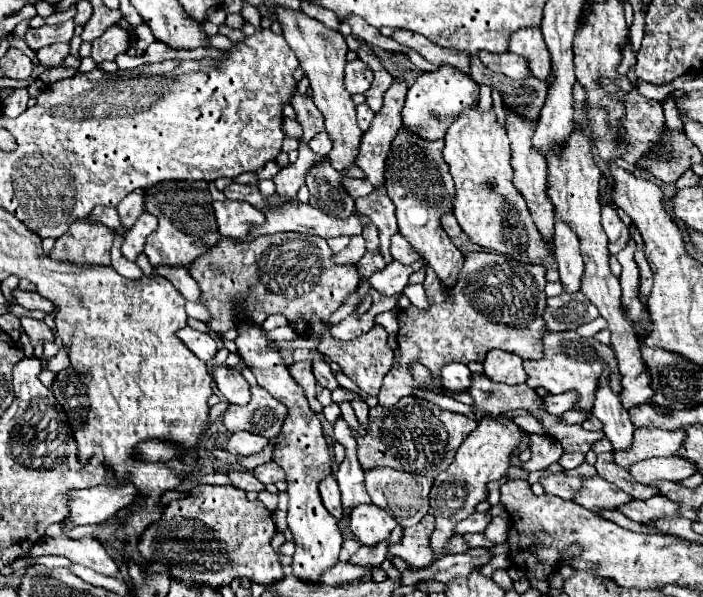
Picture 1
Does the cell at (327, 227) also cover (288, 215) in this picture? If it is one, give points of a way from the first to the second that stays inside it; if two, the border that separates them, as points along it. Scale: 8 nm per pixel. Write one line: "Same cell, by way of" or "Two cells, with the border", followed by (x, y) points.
Same cell, by way of (308, 220)

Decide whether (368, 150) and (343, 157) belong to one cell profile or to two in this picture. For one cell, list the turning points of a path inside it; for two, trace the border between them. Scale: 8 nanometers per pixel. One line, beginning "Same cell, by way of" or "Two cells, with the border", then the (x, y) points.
Two cells, with the border (338, 171), (346, 170), (347, 174), (353, 178), (363, 178), (364, 174), (360, 169), (356, 169), (354, 161), (364, 133)

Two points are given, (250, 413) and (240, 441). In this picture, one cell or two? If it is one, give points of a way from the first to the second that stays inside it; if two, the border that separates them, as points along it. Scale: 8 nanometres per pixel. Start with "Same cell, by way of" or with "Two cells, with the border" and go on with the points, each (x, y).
Two cells, with the border (228, 434), (238, 432), (239, 430), (246, 430), (248, 433), (258, 434), (260, 437), (269, 439)

